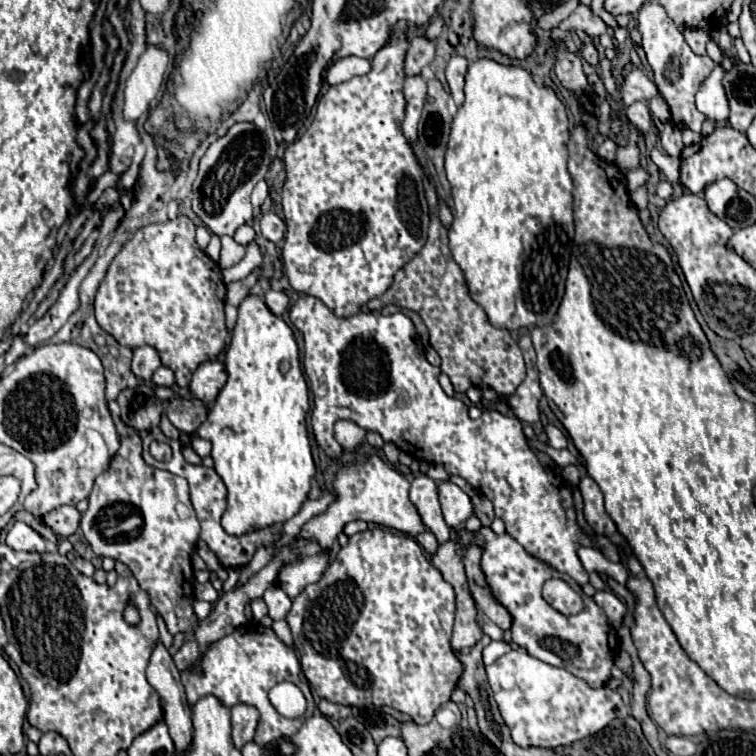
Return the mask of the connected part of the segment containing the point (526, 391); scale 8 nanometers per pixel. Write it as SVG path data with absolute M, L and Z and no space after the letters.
M527 370L527 378L517 388L515 396L509 398L511 410L521 422L537 424L539 422L539 400L543 396L543 390L539 386L539 374L537 370Z

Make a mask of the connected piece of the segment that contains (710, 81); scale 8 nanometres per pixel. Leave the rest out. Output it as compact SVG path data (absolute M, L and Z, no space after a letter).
M715 64L713 72L703 80L695 96L697 110L713 122L725 122L729 116L729 104L727 104L727 96L721 84L723 72L725 70L721 68L721 64Z

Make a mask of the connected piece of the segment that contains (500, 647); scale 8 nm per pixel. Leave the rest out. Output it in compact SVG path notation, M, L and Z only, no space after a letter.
M491 642L489 646L485 646L482 653L484 665L492 664L499 656L503 656L503 654L509 652L509 650L511 650L511 644L507 644L507 642Z

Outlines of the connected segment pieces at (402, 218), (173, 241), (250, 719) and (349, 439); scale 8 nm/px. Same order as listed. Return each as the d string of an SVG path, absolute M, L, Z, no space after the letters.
M397 24L397 36L393 36L393 44L389 44L389 48L381 48L381 52L377 52L377 56L371 60L373 70L365 76L355 76L347 82L341 82L337 86L331 86L319 100L317 106L317 114L311 122L311 126L285 148L285 184L283 184L283 214L285 214L285 224L287 224L287 234L285 234L285 244L283 244L283 268L285 268L285 276L291 284L293 290L301 292L301 294L309 294L319 298L335 316L339 318L349 318L359 314L359 310L373 298L381 296L381 292L385 292L389 288L389 284L393 282L395 272L409 262L425 244L427 240L427 226L429 226L429 208L425 202L425 192L423 192L423 168L417 162L411 146L407 144L403 132L401 132L401 122L405 116L405 98L403 98L403 80L405 80L405 72L403 72L403 56L407 50L407 38L405 38L405 24Z
M187 216L163 224L149 224L137 230L113 258L103 282L95 296L97 324L109 332L121 346L153 346L159 352L161 362L173 370L177 384L187 388L193 372L205 360L215 360L225 348L229 332L225 328L225 284L221 280L221 268L197 248L195 224Z
M237 704L231 708L231 726L233 726L231 738L233 738L233 744L237 750L241 750L247 742L253 740L257 720L259 720L259 716L257 716L255 708L249 708L245 704Z
M337 420L335 422L335 438L343 448L357 448L365 440L365 430L359 428L351 420Z

